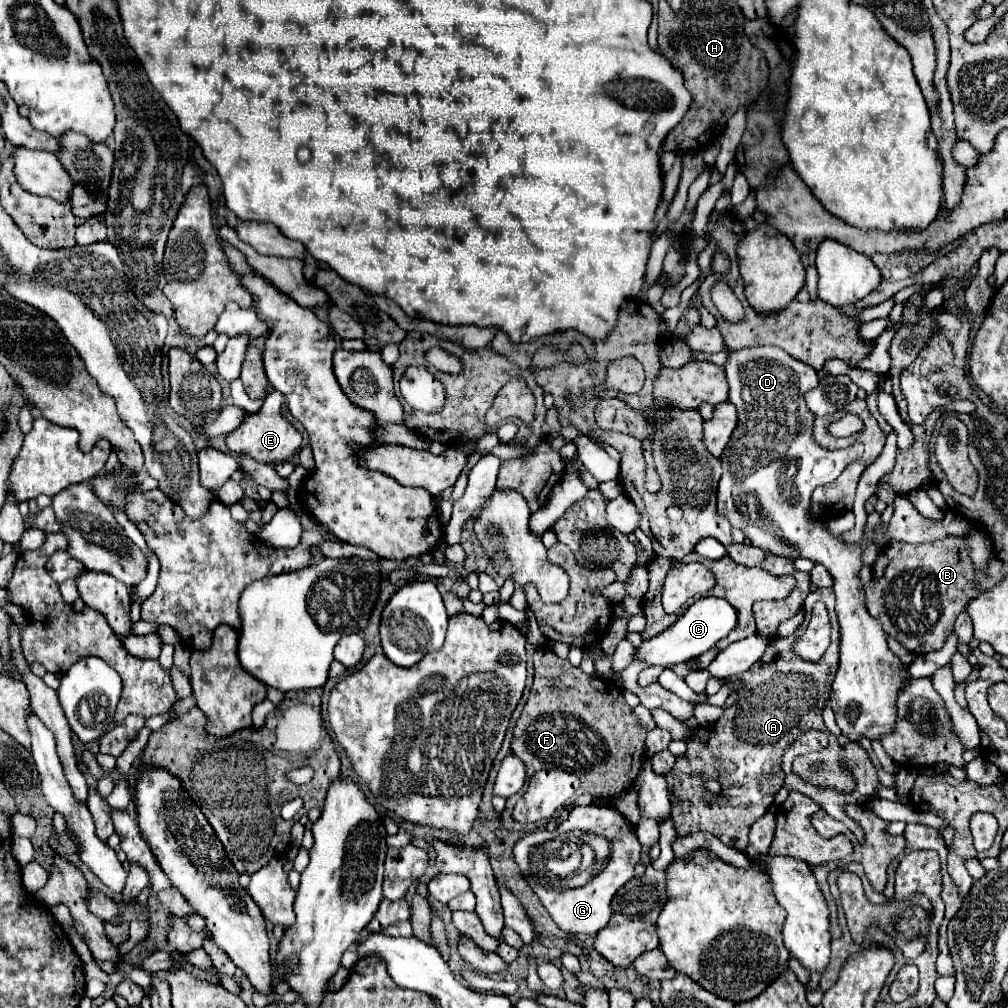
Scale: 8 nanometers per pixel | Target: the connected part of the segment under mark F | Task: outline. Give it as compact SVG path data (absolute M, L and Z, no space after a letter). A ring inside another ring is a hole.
M537 647L537 651L533 653L533 667L535 667L535 685L533 685L533 689L531 689L531 693L529 693L529 699L527 699L523 711L521 711L521 717L517 719L517 725L515 725L515 729L513 729L513 739L511 739L511 751L513 751L513 755L517 755L517 757L525 763L525 767L527 767L527 779L529 779L533 773L541 771L541 769L559 769L559 771L569 771L569 773L573 773L573 775L577 775L577 777L581 779L579 793L589 793L589 795L599 797L599 799L611 799L611 797L617 797L619 793L631 789L631 787L633 787L633 781L637 779L637 771L641 771L641 759L645 757L645 747L643 747L643 745L645 745L645 739L647 739L647 733L649 733L647 727L639 723L639 719L635 717L635 713L621 701L621 697L619 697L619 699L605 697L605 695L607 695L605 691L599 691L599 689L595 689L595 687L591 685L593 679L577 679L577 667L573 667L573 665L569 663L569 659L559 659L559 657L557 657L555 653L551 653L549 649ZM551 679L557 681L555 687L551 687Z

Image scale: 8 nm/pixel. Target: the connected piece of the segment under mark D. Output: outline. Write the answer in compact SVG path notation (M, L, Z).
M747 347L741 351L729 351L725 373L729 381L729 401L737 407L739 423L725 447L725 453L721 455L723 463L723 475L717 487L717 511L727 517L727 513L733 513L733 527L739 527L745 537L751 539L755 547L761 547L765 551L771 551L779 557L805 557L815 563L821 563L833 577L833 589L837 595L835 613L839 617L839 629L841 629L841 645L839 645L839 669L831 687L829 707L835 711L837 725L841 727L843 735L849 739L867 737L867 739L879 739L881 735L889 733L895 725L895 701L899 687L903 679L907 677L907 669L901 665L901 661L889 651L887 637L881 631L881 625L877 619L873 619L865 609L865 595L859 579L861 571L861 545L851 543L847 545L843 539L829 535L819 521L809 517L809 505L811 505L811 493L817 485L827 485L829 481L835 481L841 471L861 459L863 455L863 443L855 441L845 451L827 451L819 447L813 439L813 413L805 405L805 393L815 389L819 385L819 377L813 367L793 359L779 347Z

